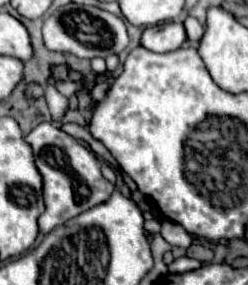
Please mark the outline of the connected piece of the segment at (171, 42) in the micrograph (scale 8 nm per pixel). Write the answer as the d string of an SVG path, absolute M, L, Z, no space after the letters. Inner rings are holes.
M162 23L156 27L148 27L140 39L140 45L156 53L166 53L182 47L186 39L188 37L184 23Z

